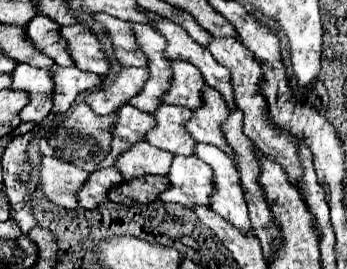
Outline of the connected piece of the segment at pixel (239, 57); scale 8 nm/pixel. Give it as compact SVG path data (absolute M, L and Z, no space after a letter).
M214 38L208 50L214 54L214 58L222 66L230 68L232 72L236 106L244 112L244 134L260 148L260 152L268 152L272 160L280 160L280 166L284 168L288 180L292 180L292 186L294 186L296 176L300 176L300 158L296 156L296 140L286 130L274 128L268 118L268 102L264 100L264 94L260 92L260 64L252 60L252 52L248 52L248 48L244 48L236 38Z

